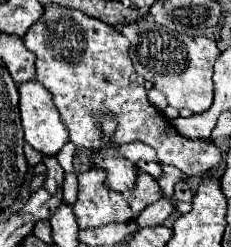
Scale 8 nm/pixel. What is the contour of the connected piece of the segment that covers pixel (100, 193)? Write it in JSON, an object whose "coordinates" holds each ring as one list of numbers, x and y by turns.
{"coordinates":[[97,168,79,172,77,180,79,180,79,192,77,192,77,202,75,202,75,218,77,218,79,228,97,228,97,226,105,226,111,222,131,222,149,204,155,204,163,196,157,180,145,172,139,172,137,186,135,186,135,190,131,190,131,194,119,194,119,192,105,188,103,186,105,172,97,170]]}

